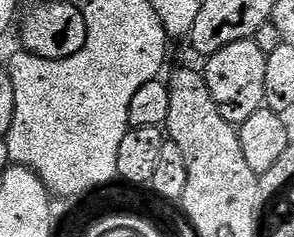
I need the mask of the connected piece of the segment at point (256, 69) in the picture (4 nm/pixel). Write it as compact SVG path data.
M255 39L222 46L222 50L203 61L202 75L210 90L210 98L214 98L214 106L218 106L218 114L222 114L226 122L234 126L242 125L250 114L265 107L267 61L268 53L256 45Z

